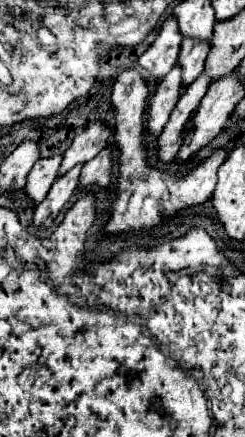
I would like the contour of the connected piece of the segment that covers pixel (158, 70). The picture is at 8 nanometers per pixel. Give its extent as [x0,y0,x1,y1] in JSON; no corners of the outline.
[139,18,183,82]

